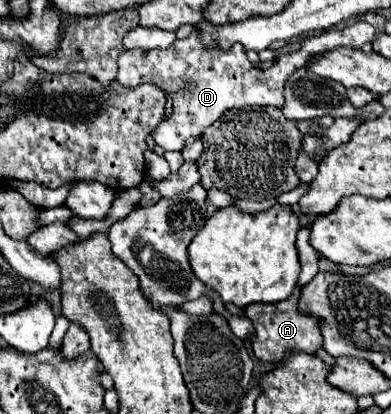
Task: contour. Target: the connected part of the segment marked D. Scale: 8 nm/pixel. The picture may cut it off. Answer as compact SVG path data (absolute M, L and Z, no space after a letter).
M363 20L353 26L345 26L341 30L331 28L319 36L309 38L299 52L285 54L273 62L269 70L257 70L241 44L233 44L227 52L221 48L203 48L199 30L193 30L189 38L175 40L175 44L167 50L125 50L119 56L119 74L117 82L127 88L135 88L143 82L153 82L169 92L173 98L173 114L161 122L151 134L155 142L165 150L183 150L187 138L201 136L201 130L211 126L225 110L245 108L245 106L277 106L281 108L285 102L283 90L291 74L299 68L305 68L311 62L311 56L321 56L327 50L335 48L353 48L361 50L363 44L375 40L375 28Z

